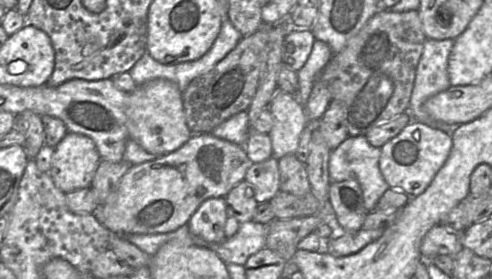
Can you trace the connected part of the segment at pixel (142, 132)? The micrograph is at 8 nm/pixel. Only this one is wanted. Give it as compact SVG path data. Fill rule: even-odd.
M154 79L137 86L127 96L126 126L129 139L156 157L180 148L193 135L186 123L183 92L167 79Z

